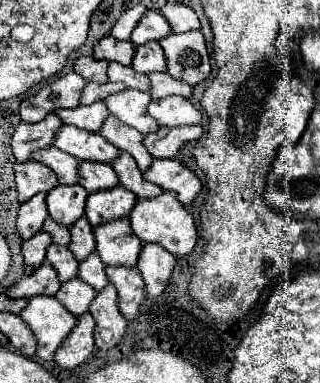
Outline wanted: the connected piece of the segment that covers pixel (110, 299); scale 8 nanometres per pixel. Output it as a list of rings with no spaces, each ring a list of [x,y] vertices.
[[[108,283],[90,303],[90,315],[96,321],[94,343],[98,349],[110,349],[118,345],[126,331],[128,321],[118,311],[118,293],[112,283]]]

